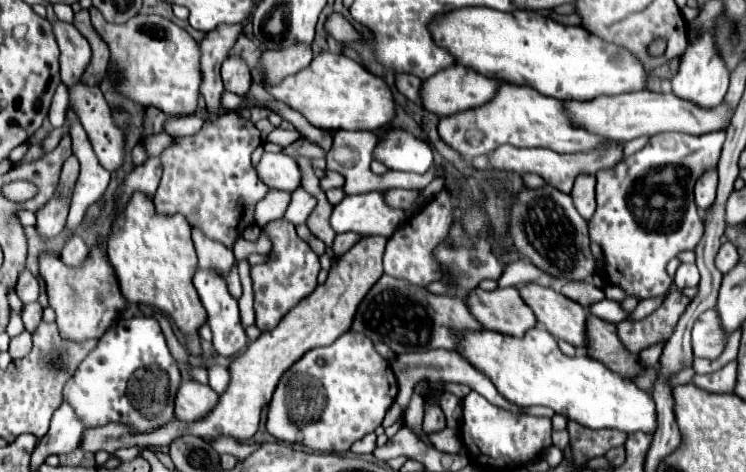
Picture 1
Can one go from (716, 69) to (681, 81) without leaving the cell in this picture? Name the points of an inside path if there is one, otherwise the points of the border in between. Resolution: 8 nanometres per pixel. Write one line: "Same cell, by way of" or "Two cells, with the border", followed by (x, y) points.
Same cell, by way of (699, 79)

